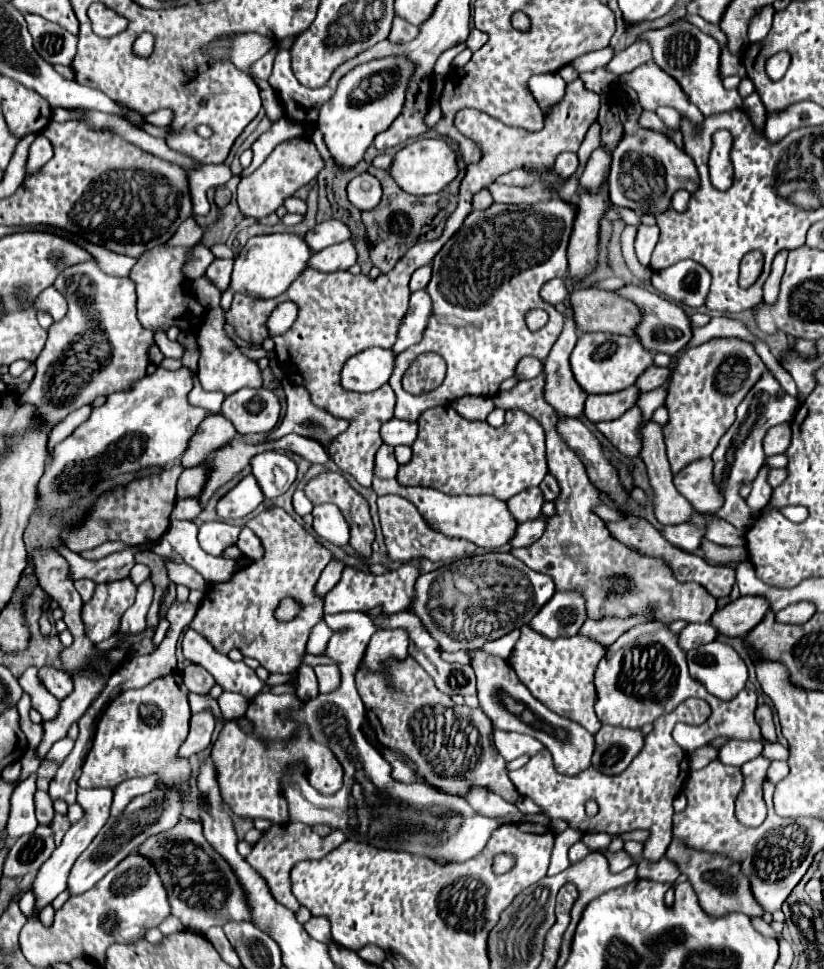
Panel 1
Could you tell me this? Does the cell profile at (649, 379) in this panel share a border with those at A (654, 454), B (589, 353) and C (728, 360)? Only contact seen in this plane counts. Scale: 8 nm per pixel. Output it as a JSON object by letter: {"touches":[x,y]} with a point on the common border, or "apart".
{"A":"apart","B":{"touches":[642,373]},"C":{"touches":[669,376]}}

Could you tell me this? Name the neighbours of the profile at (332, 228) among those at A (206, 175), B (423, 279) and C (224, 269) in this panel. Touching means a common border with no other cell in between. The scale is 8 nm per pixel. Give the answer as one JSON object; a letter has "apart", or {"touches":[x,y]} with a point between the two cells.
{"A":"apart","B":"apart","C":"apart"}

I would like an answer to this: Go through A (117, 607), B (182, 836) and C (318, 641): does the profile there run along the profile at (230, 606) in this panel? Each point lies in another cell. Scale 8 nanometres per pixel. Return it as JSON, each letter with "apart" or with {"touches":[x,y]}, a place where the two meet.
{"A":"apart","B":"apart","C":{"touches":[309,634]}}

